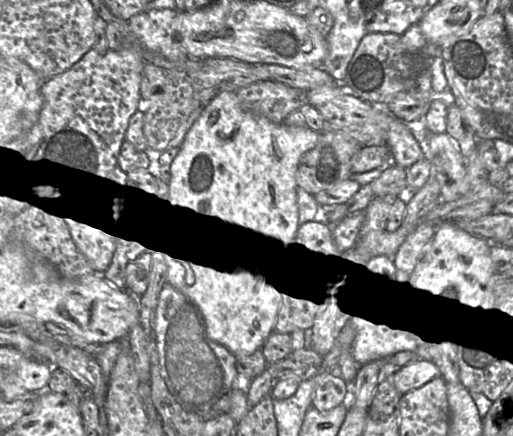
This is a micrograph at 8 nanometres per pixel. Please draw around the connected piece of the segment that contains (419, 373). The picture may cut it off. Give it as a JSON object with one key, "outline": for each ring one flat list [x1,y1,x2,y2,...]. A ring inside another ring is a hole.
{"outline":[[412,360,393,374,395,388,402,395,419,388,440,376,440,370,431,360]]}

